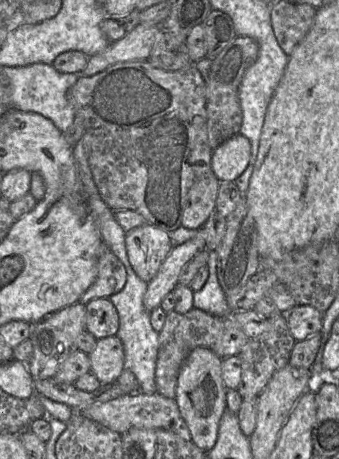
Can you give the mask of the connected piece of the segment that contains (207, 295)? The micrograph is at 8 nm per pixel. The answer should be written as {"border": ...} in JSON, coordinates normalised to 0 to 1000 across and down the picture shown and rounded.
{"border":[[[619,545],[611,573],[617,601],[602,623],[569,636],[569,671],[593,673],[631,688],[678,686],[667,645],[640,606],[640,551]]]}

